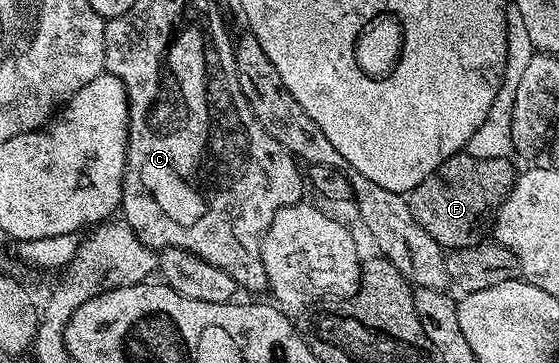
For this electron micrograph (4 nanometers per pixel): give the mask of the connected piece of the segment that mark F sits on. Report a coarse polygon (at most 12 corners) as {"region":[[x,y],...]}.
{"region":[[450,156],[409,193],[444,250],[484,243],[510,159]]}

